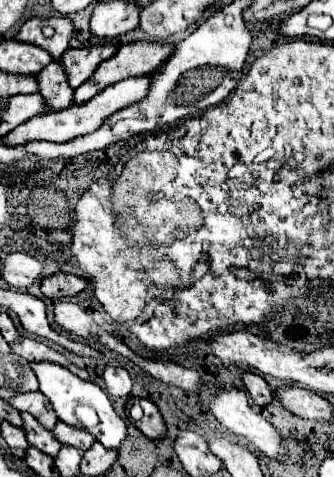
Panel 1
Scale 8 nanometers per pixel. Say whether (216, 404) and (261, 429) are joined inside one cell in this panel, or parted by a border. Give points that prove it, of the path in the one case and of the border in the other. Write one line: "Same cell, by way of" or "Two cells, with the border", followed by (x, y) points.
Same cell, by way of (239, 416)

